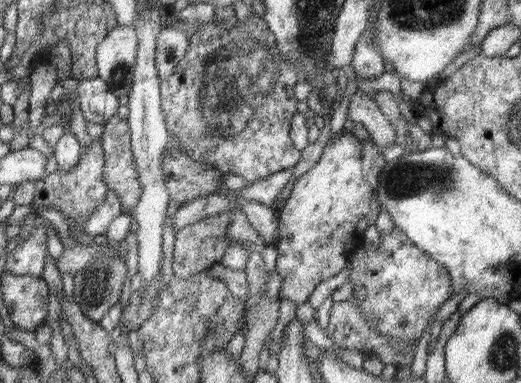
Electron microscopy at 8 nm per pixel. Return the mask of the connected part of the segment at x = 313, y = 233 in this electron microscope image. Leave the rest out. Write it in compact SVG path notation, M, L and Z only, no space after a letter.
M342 131L338 137L330 139L323 148L322 155L307 172L301 175L289 197L279 207L279 242L277 242L276 270L281 275L281 288L278 297L301 304L309 300L309 296L321 281L335 277L341 273L349 261L349 251L363 243L361 235L367 227L374 225L377 215L382 211L378 199L379 178L382 175L385 159L381 155L381 146L377 146L370 138L363 141L353 132Z

